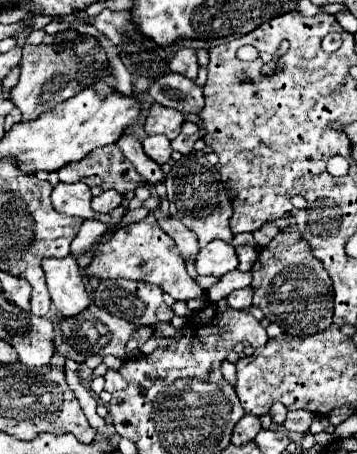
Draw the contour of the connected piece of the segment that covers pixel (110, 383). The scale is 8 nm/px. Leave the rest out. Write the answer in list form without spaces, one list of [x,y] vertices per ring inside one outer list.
[[[107,371],[105,375],[105,391],[113,393],[113,391],[119,391],[119,389],[125,389],[127,387],[127,381],[119,375],[119,371]]]

